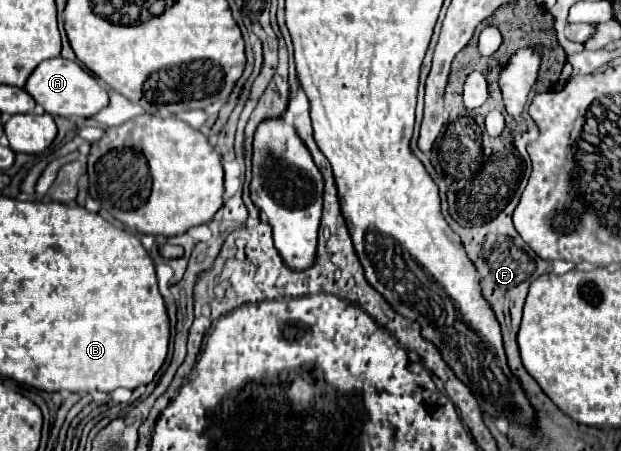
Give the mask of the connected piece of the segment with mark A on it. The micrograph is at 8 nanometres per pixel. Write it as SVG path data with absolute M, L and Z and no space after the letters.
M63 57L47 59L43 61L27 79L25 91L45 109L49 115L59 115L59 117L93 117L97 115L103 107L109 105L109 95L103 85L99 85L85 69L81 69L77 63L67 61Z

